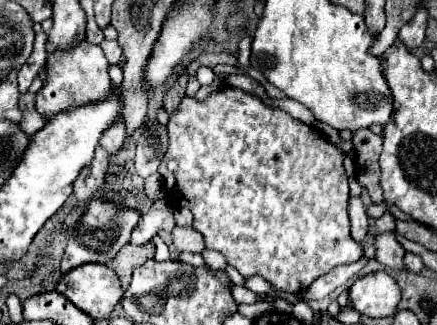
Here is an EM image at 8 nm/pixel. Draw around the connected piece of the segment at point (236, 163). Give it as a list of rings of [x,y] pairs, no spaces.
[[[223,87],[215,93],[211,93],[203,101],[183,97],[175,115],[169,119],[167,131],[169,131],[169,145],[167,145],[165,157],[159,165],[159,173],[161,173],[161,177],[165,181],[165,189],[167,189],[167,199],[173,199],[175,207],[187,207],[193,213],[193,229],[203,233],[205,247],[225,255],[227,263],[231,267],[235,267],[243,277],[259,275],[281,291],[301,293],[317,277],[329,273],[331,269],[335,269],[339,265],[355,263],[363,257],[363,249],[351,239],[351,233],[349,233],[349,183],[347,183],[347,175],[345,175],[345,167],[343,167],[343,159],[347,157],[347,153],[335,145],[331,145],[327,139],[323,139],[311,125],[305,125],[303,121],[293,119],[289,113],[285,113],[281,109],[271,109],[271,107],[263,105],[263,101],[255,93],[247,93],[247,91],[235,89],[235,87]]]

